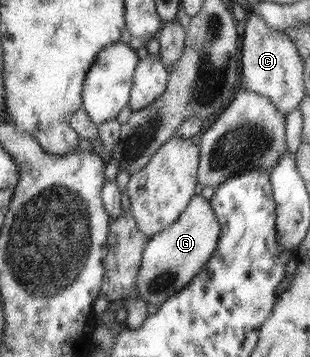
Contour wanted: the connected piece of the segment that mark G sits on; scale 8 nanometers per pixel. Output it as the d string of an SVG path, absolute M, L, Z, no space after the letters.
M194 195L178 222L149 238L138 270L138 296L149 304L160 306L183 290L213 258L220 234L221 224L210 200Z

